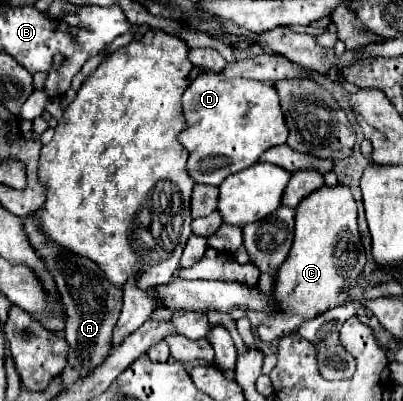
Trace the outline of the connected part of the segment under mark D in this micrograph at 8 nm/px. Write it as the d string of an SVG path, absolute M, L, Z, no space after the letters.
M204 72L190 82L182 100L188 128L178 140L190 150L188 172L194 182L220 186L226 176L256 164L268 148L286 144L286 118L272 82L226 78L222 74Z

